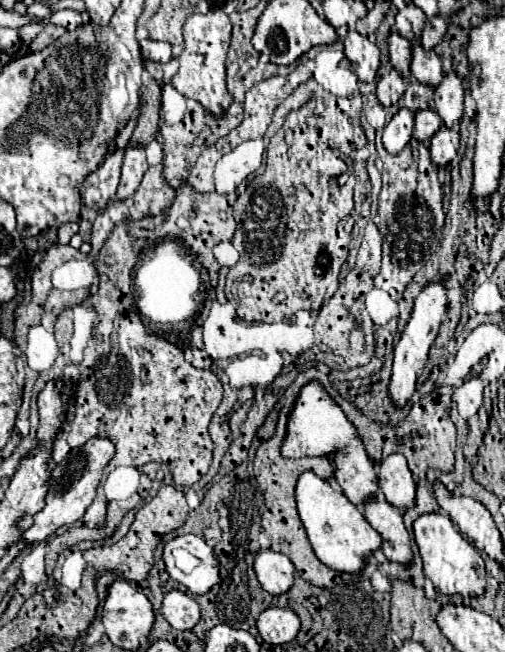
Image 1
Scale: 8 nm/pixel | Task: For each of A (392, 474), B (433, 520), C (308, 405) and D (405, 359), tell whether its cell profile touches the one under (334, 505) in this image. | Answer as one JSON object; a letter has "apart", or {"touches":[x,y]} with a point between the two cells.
{"A":"apart","B":"apart","C":{"touches":[351,502]},"D":"apart"}

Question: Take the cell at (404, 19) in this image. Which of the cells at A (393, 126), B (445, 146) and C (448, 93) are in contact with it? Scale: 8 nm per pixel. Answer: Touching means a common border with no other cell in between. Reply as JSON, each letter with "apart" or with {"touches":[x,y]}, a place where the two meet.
{"A":"apart","B":"apart","C":"apart"}

